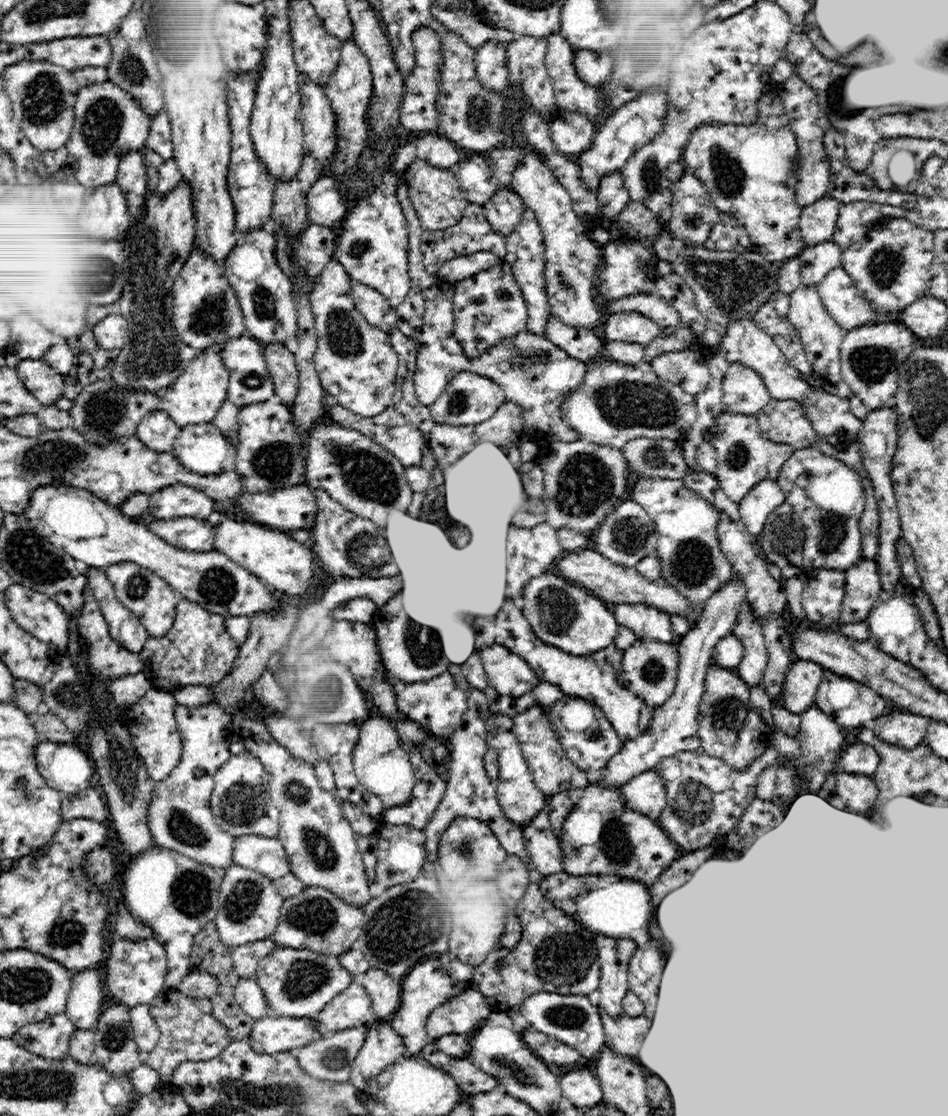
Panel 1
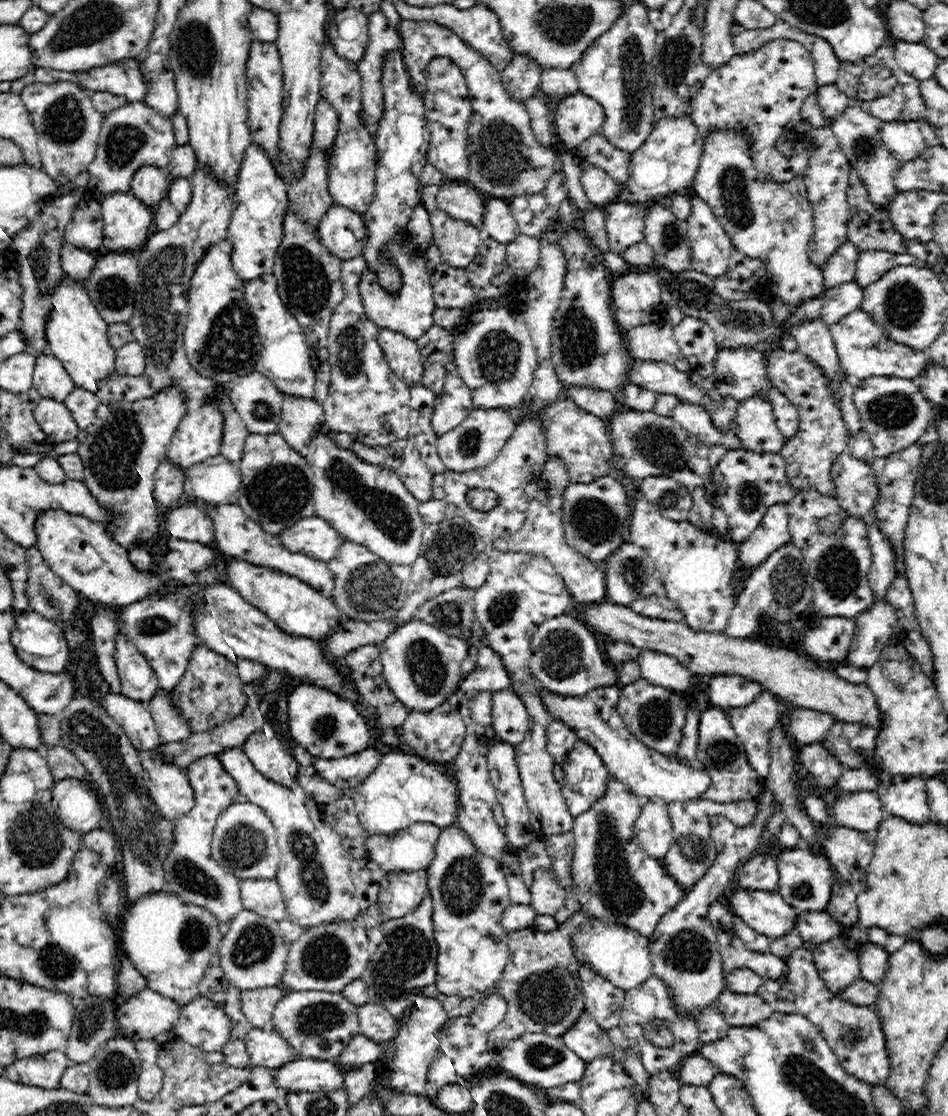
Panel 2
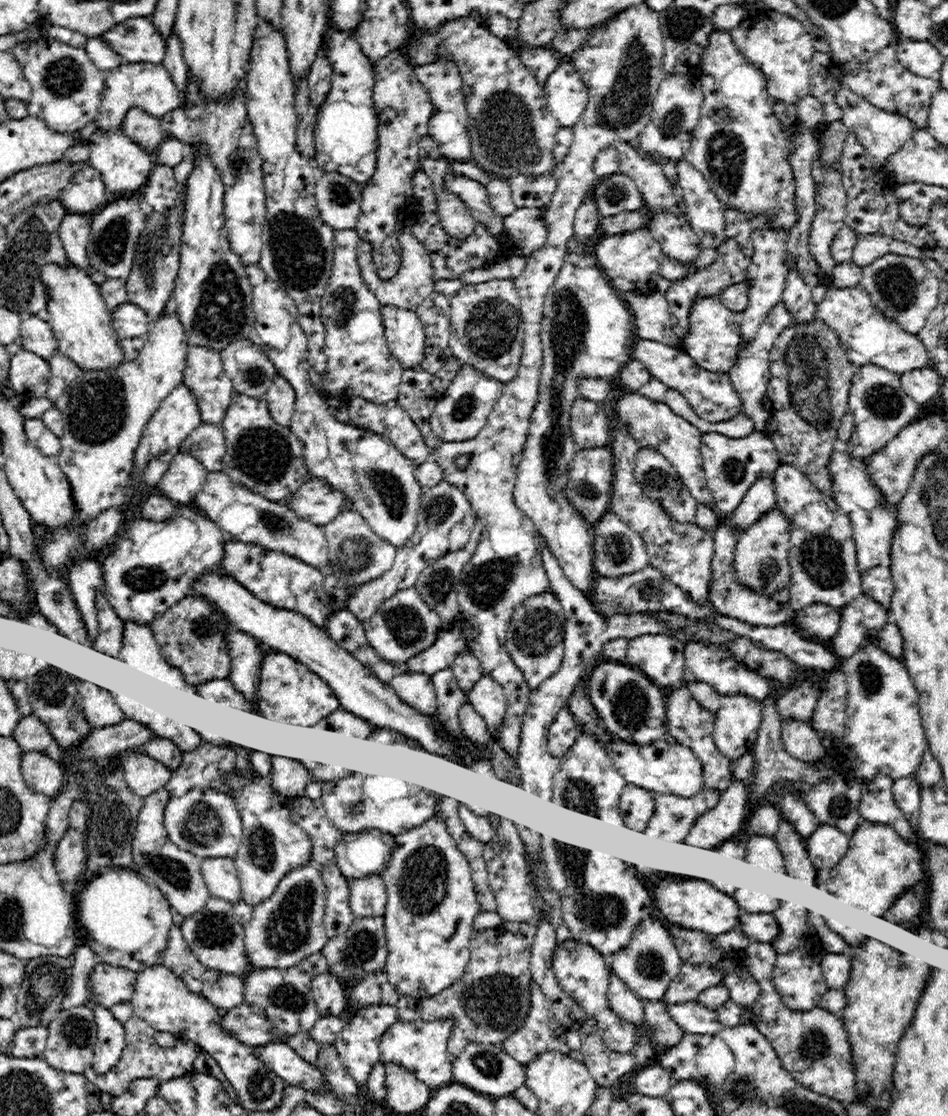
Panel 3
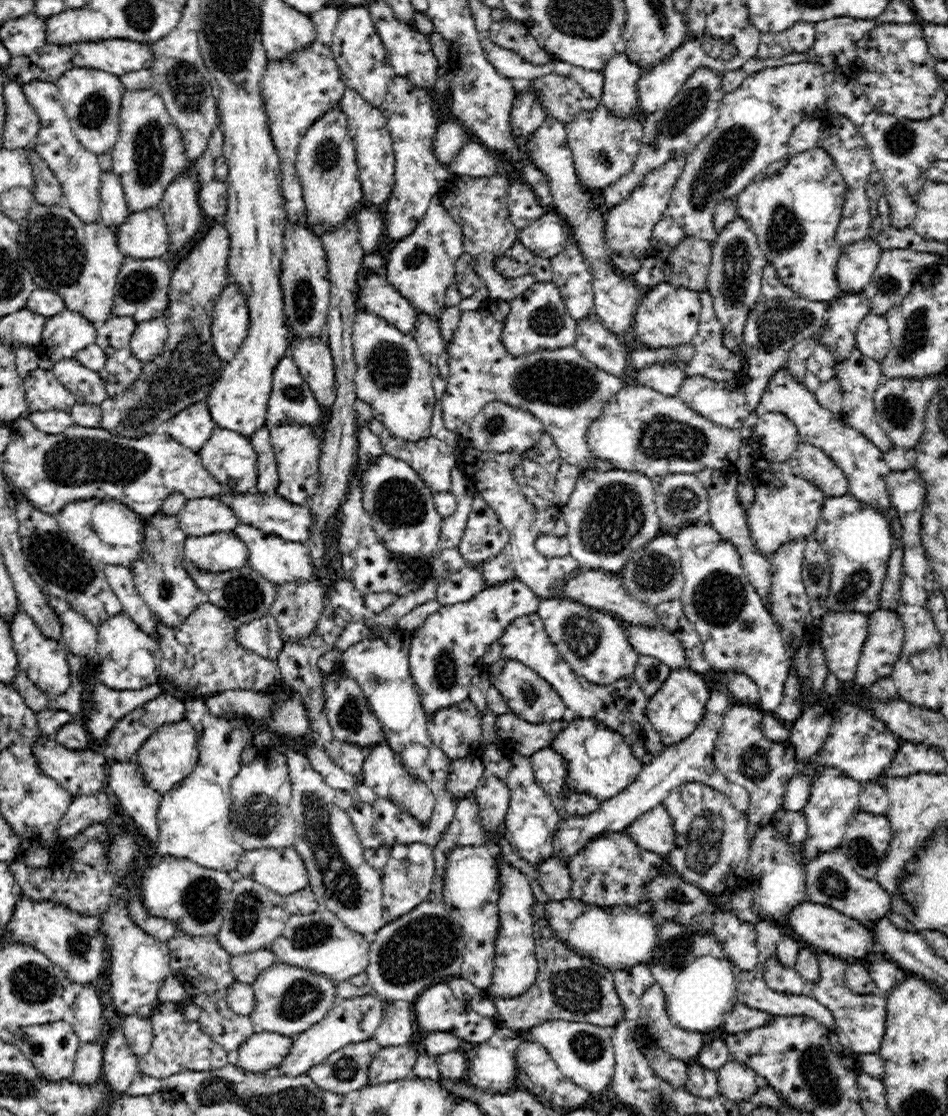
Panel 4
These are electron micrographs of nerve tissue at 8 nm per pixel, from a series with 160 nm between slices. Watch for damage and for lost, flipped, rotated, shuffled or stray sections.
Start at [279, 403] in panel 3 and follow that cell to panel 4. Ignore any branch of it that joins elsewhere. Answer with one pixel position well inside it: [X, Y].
[313, 356]

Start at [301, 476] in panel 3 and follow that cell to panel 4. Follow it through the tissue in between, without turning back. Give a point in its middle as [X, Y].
[297, 448]

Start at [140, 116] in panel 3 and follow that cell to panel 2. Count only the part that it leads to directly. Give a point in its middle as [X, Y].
[151, 184]

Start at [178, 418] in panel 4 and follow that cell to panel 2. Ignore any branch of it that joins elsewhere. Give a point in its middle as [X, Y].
[169, 482]

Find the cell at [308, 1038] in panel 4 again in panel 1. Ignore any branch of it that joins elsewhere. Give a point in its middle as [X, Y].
[354, 1008]

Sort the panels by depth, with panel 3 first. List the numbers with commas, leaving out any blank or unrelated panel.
3, 2, 1, 4

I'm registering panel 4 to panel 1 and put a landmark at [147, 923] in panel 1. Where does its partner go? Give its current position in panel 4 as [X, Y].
[153, 930]

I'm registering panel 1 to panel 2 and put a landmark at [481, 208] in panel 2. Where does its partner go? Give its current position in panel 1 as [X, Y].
[460, 170]

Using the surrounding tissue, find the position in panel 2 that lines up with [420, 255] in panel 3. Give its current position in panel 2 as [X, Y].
[423, 284]

